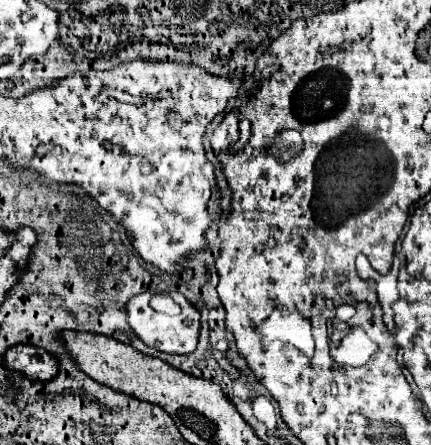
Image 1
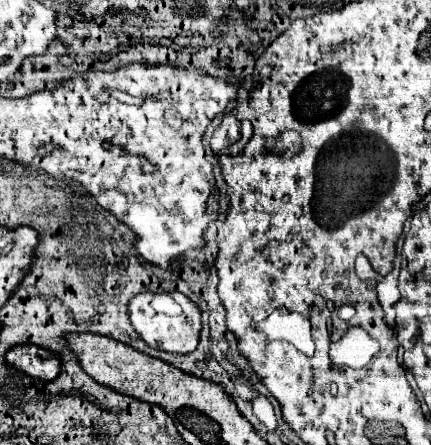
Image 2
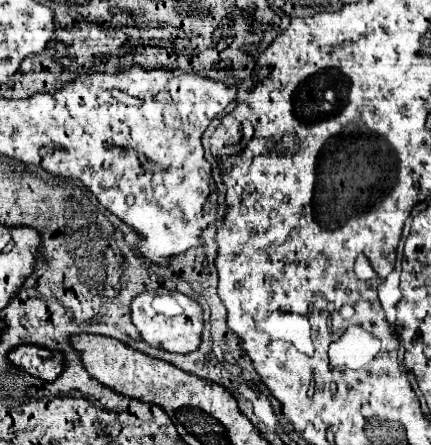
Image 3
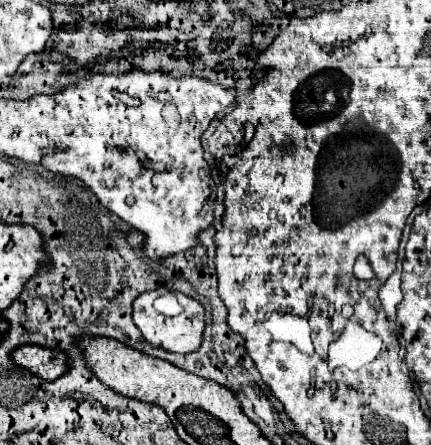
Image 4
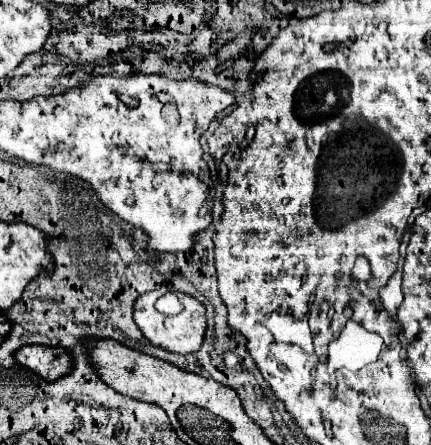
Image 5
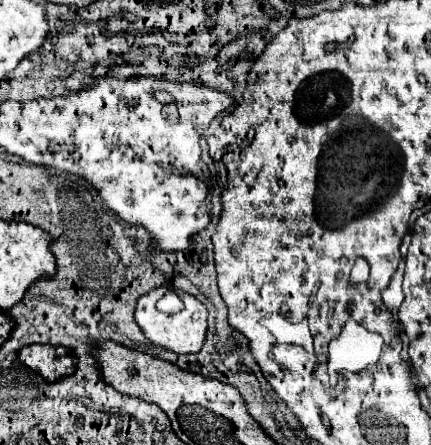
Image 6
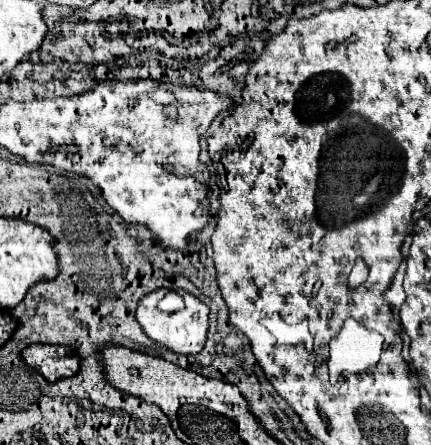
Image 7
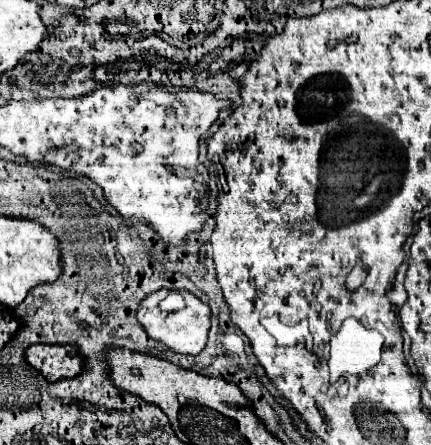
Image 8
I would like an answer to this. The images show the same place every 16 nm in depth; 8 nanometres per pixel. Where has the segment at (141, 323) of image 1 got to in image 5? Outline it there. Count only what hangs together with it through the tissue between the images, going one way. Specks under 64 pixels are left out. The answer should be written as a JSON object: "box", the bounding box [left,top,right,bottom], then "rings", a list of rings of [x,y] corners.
{"box":[134,286,206,354],"rings":[[[160,286],[160,290],[146,292],[144,296],[140,296],[140,298],[136,300],[134,320],[136,320],[138,328],[142,330],[142,334],[144,334],[154,346],[162,346],[164,350],[178,352],[178,354],[198,352],[200,346],[202,346],[202,342],[204,342],[204,332],[206,332],[206,306],[204,306],[202,302],[198,302],[196,298],[180,292],[180,300],[182,300],[182,304],[184,304],[186,308],[184,308],[180,314],[176,314],[176,316],[166,316],[166,314],[160,314],[160,312],[154,308],[154,302],[156,302],[164,292],[168,292],[168,288],[166,288],[166,286]]]}

